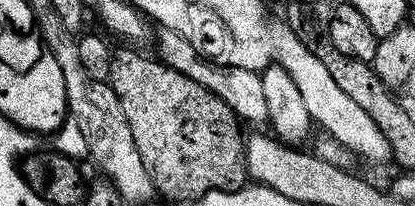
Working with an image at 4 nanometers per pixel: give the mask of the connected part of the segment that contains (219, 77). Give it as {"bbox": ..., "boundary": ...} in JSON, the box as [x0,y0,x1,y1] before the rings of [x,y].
{"bbox":[156,28,268,121],"boundary":[[[160,28],[157,33],[156,44],[160,47],[158,56],[163,63],[170,65],[182,74],[186,74],[186,78],[198,82],[206,90],[210,90],[215,96],[222,98],[222,102],[226,102],[226,106],[230,106],[241,121],[267,121],[268,110],[266,108],[266,97],[262,94],[261,73],[242,70],[241,68],[229,68],[228,65],[219,63],[215,59],[212,59],[213,61],[207,60],[195,48],[194,45],[196,44],[191,39],[182,38],[182,34],[178,34],[169,28]]]}

